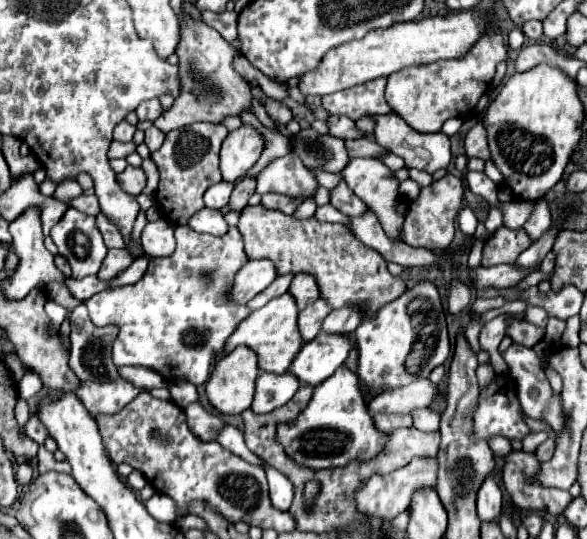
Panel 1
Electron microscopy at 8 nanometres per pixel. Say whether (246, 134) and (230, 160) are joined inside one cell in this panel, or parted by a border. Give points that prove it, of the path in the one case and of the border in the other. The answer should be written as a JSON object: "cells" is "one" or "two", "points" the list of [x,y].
{"cells":"one","points":[[238,140]]}

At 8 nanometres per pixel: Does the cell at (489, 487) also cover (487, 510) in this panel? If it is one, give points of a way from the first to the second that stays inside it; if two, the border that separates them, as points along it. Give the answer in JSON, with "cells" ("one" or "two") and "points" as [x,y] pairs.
{"cells":"one","points":[[489,505]]}

